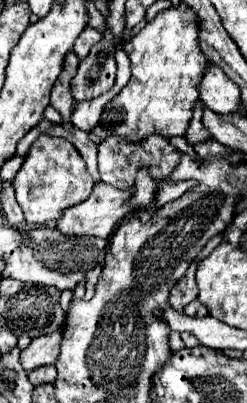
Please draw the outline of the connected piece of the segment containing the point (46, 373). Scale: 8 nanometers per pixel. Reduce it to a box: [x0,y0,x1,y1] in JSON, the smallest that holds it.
[28,366,56,386]

